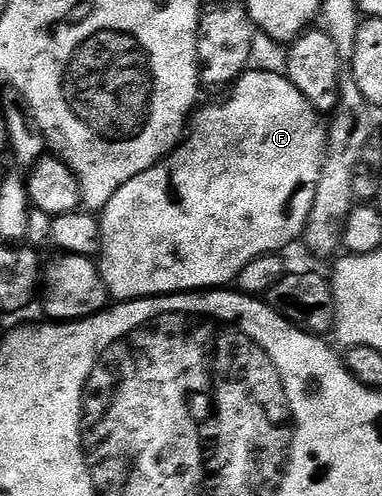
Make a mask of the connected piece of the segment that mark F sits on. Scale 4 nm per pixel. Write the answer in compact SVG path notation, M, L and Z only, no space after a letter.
M250 69L243 72L236 83L228 88L226 95L229 96L222 103L213 103L210 107L202 106L194 110L187 127L187 134L172 153L166 155L151 169L131 177L131 181L127 181L127 185L119 188L115 197L107 201L105 210L99 215L101 224L99 270L101 280L114 300L146 299L152 295L176 295L228 288L236 280L243 265L247 265L247 261L255 261L255 257L284 252L284 247L291 246L296 239L298 242L304 236L311 205L315 205L315 189L319 185L319 173L325 164L327 127L325 131L324 125L321 124L322 116L309 104L307 97L303 97L303 93L295 89L288 75L280 70L277 71Z

